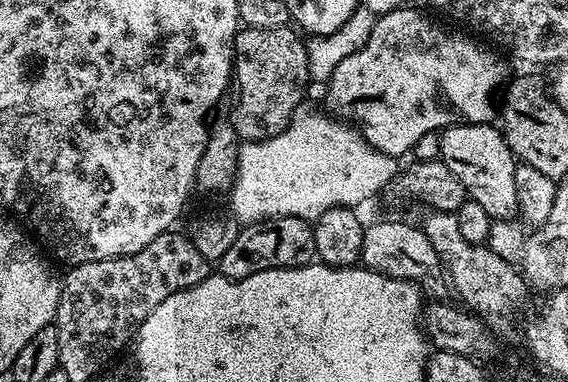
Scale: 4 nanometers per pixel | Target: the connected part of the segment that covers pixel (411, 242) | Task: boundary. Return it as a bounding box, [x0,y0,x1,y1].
[360,221,446,299]

